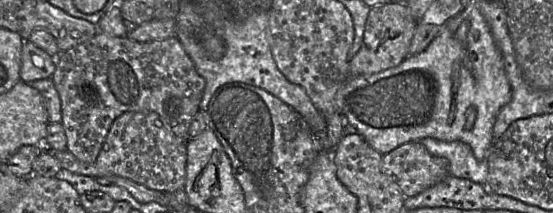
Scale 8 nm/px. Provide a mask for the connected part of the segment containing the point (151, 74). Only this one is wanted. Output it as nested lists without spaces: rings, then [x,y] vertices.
[[[97,33],[91,39],[60,53],[51,77],[61,101],[62,125],[67,138],[67,150],[78,160],[95,163],[113,121],[125,112],[155,112],[172,132],[189,140],[189,128],[206,86],[191,58],[177,36],[164,40],[138,42],[127,36]]]

